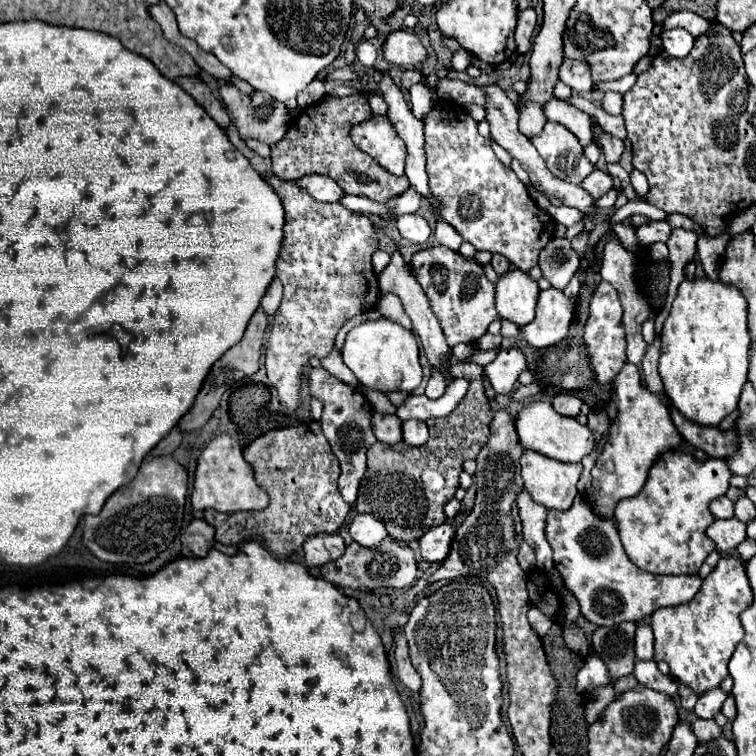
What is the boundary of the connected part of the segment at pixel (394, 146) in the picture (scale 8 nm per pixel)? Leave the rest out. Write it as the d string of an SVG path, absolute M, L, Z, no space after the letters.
M373 116L351 130L353 142L395 176L403 176L405 144L387 116Z

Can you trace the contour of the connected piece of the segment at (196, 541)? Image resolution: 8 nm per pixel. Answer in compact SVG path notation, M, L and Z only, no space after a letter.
M193 520L181 536L181 544L195 556L205 556L213 548L215 530L205 520Z

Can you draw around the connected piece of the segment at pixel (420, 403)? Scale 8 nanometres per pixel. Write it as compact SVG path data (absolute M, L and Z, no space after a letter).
M455 380L453 384L449 384L445 394L437 400L429 400L427 396L409 396L409 400L397 408L397 416L401 420L409 420L409 418L427 420L427 418L447 416L455 408L455 404L463 398L467 386L469 382Z

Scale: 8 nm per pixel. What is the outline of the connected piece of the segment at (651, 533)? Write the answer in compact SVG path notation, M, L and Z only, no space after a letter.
M679 450L659 456L649 470L645 488L637 496L621 500L615 508L617 530L629 560L651 574L697 574L705 558L717 548L705 536L707 526L715 520L709 512L709 502L727 492L729 478L731 470L719 458L697 460Z

